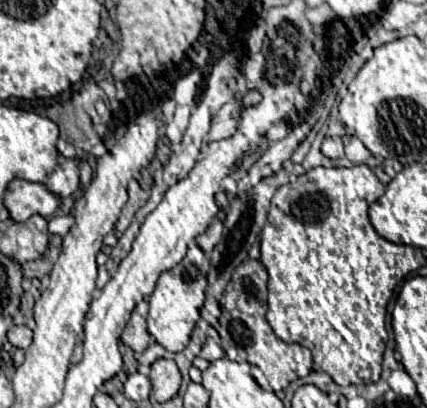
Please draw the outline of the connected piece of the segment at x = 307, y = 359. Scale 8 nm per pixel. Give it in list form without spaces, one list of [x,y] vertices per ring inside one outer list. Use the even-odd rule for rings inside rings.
[[[246,260],[242,266],[236,268],[226,294],[234,298],[234,306],[226,322],[228,336],[222,336],[222,348],[230,360],[236,362],[248,360],[250,364],[258,366],[268,378],[274,392],[280,392],[292,380],[308,376],[312,372],[312,354],[308,348],[300,344],[288,344],[272,332],[266,320],[266,294],[268,294],[266,282],[268,282],[268,274],[260,260]]]

